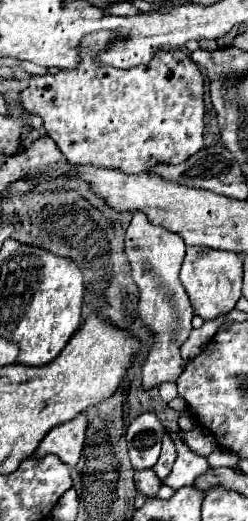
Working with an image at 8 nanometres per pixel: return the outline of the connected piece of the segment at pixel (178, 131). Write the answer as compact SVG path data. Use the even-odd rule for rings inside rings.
M95 31L81 39L79 65L75 69L65 69L55 75L31 77L29 87L19 95L21 107L43 119L47 135L57 143L67 161L91 163L91 165L113 165L115 169L125 169L125 173L147 171L153 165L179 165L191 155L203 149L203 95L205 81L197 63L189 59L183 49L159 49L147 65L137 65L129 69L117 69L109 65L99 65L99 53L111 45L115 39L113 31Z

